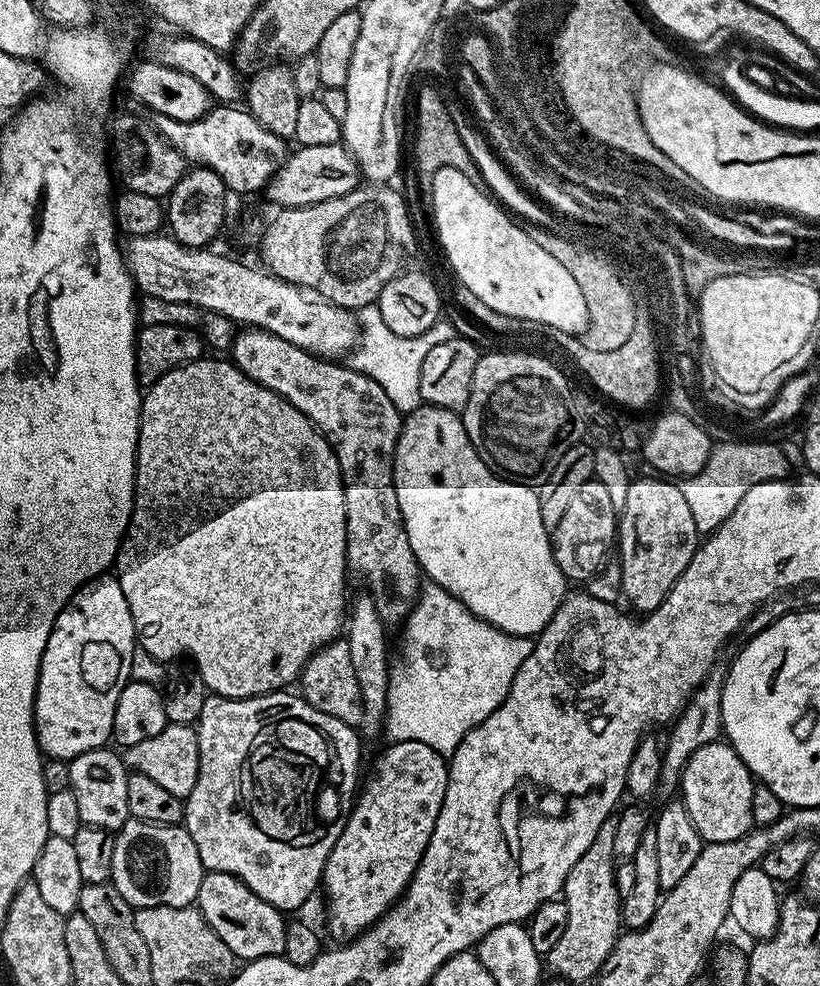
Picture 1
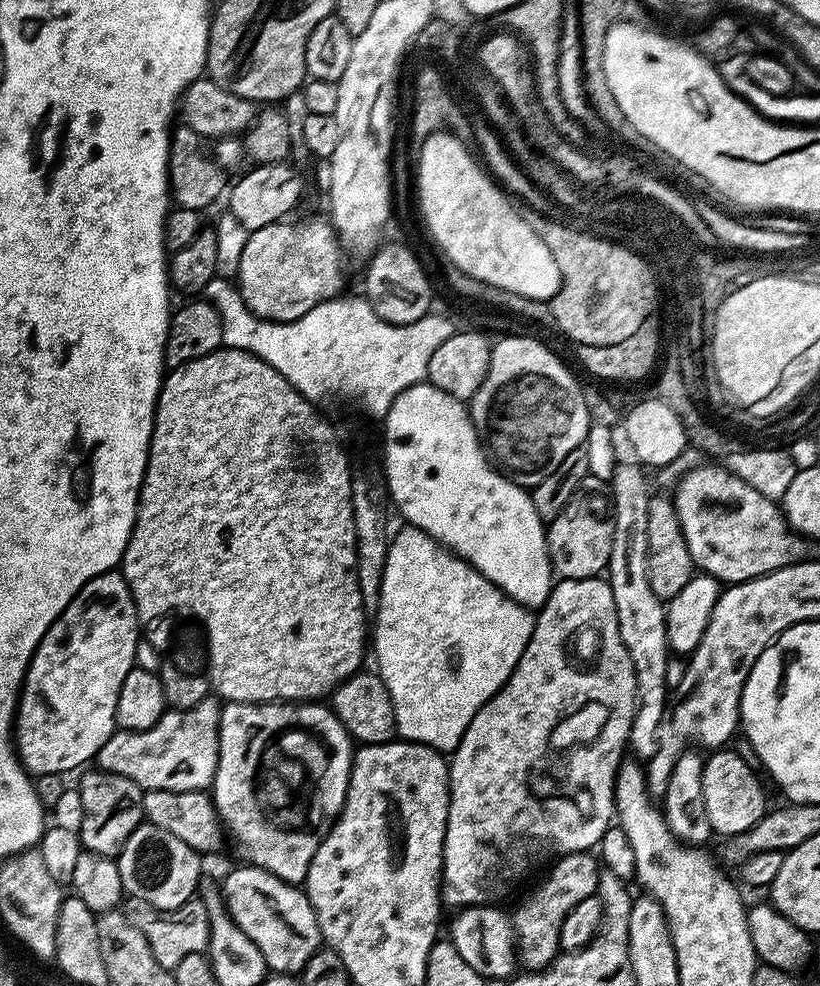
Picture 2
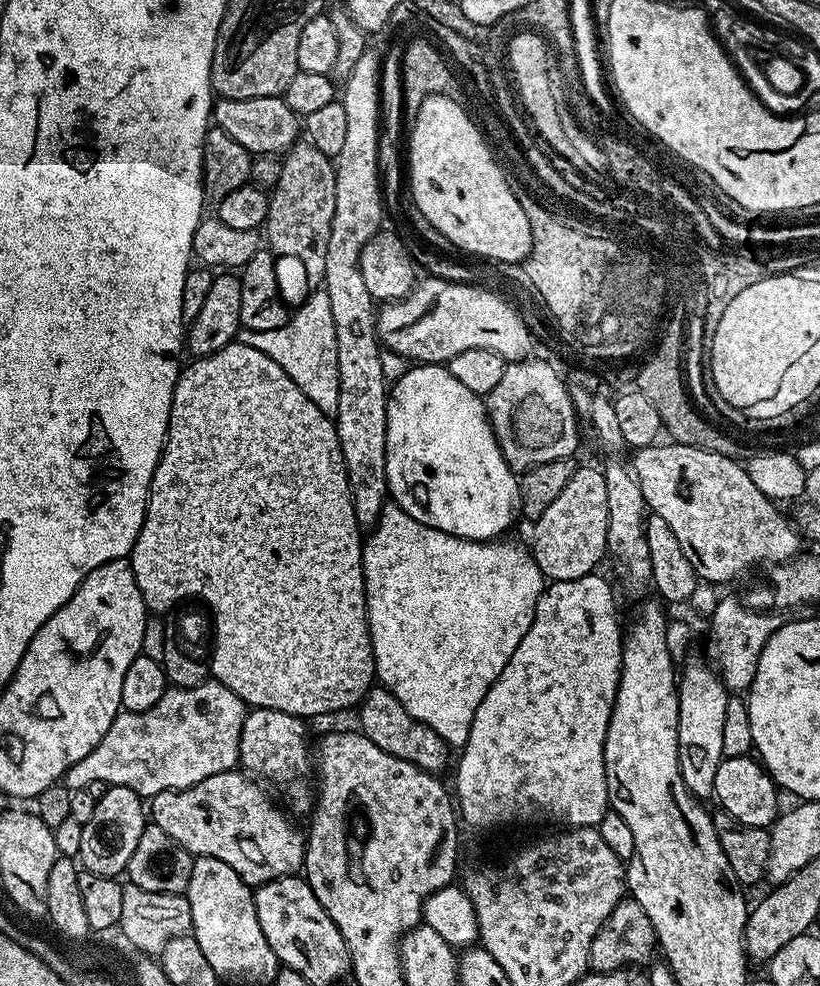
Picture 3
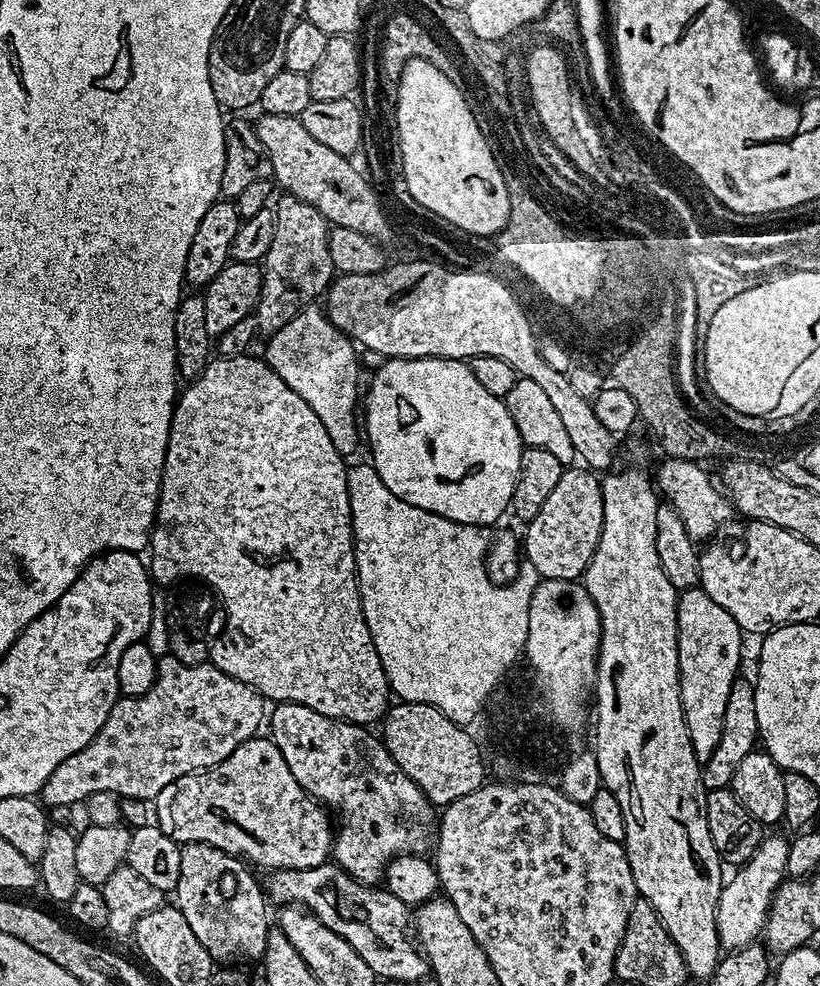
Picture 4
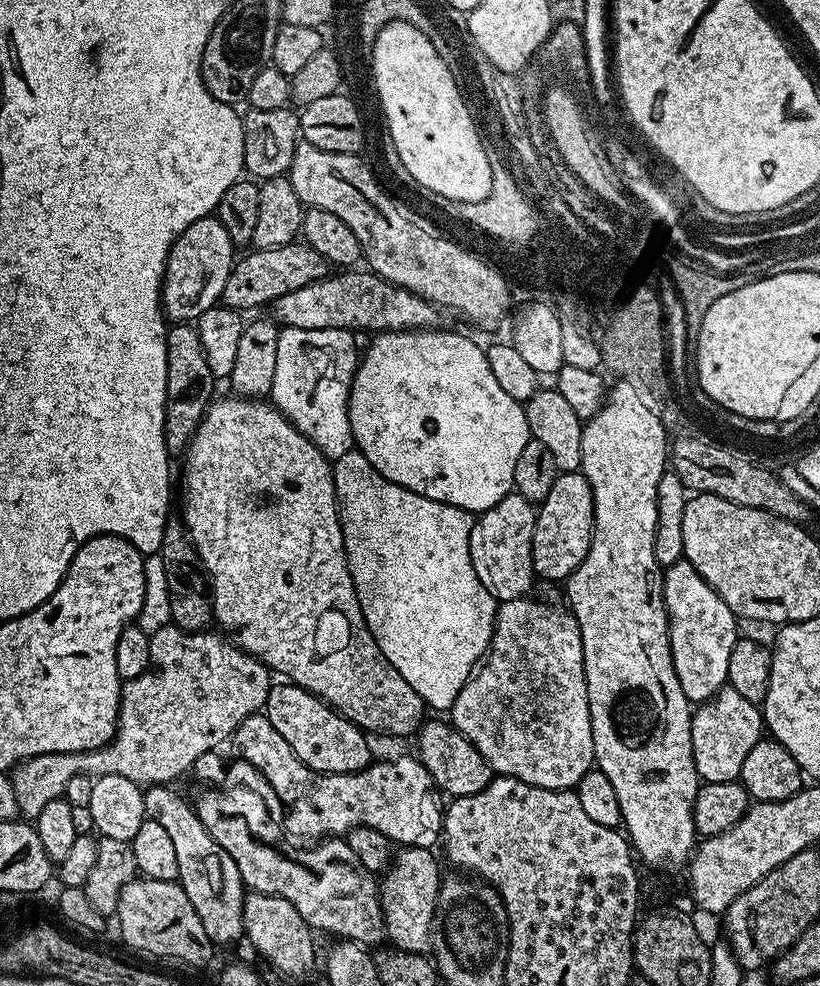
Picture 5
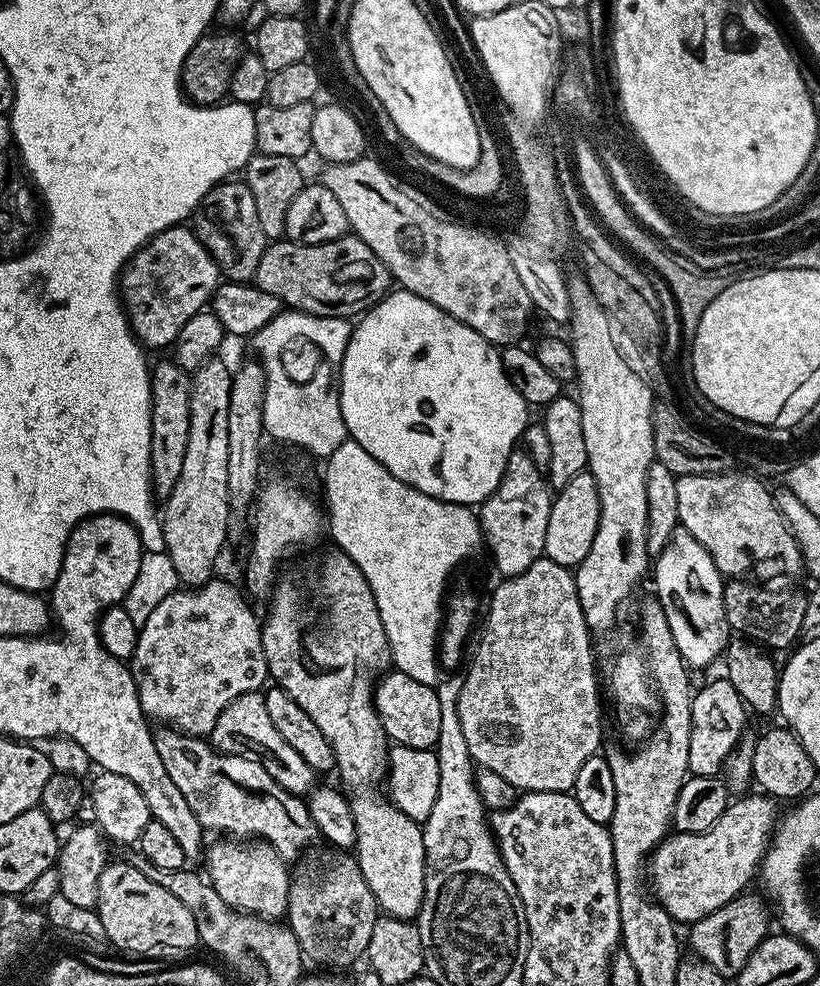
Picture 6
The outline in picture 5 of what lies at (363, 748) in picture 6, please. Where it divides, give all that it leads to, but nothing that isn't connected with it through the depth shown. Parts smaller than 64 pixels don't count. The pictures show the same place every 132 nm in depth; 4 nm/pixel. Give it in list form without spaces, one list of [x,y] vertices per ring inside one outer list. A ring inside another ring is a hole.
[[[401,847],[393,855],[378,884],[387,939],[403,952],[424,954],[430,948],[432,919],[436,916],[436,899],[442,879],[440,864],[432,855],[426,848]]]

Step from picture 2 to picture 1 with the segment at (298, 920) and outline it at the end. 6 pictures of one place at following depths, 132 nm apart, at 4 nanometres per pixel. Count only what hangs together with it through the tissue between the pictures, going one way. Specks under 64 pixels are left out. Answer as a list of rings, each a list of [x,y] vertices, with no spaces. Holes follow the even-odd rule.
[[[205,871],[194,904],[206,918],[214,934],[218,934],[218,938],[222,938],[222,942],[226,942],[226,946],[230,946],[232,953],[241,961],[247,962],[283,953],[288,937],[285,913],[254,894],[253,890],[236,876],[225,872]]]

